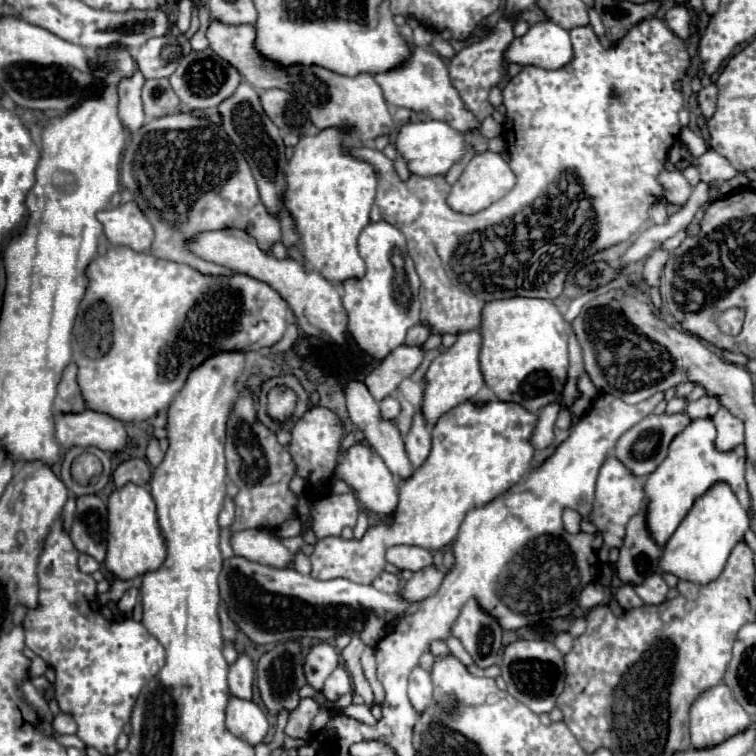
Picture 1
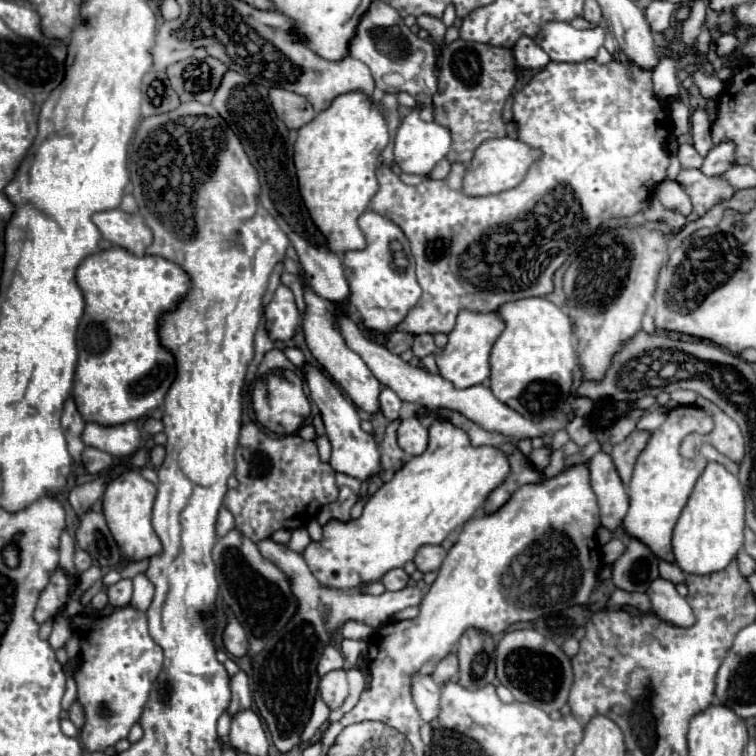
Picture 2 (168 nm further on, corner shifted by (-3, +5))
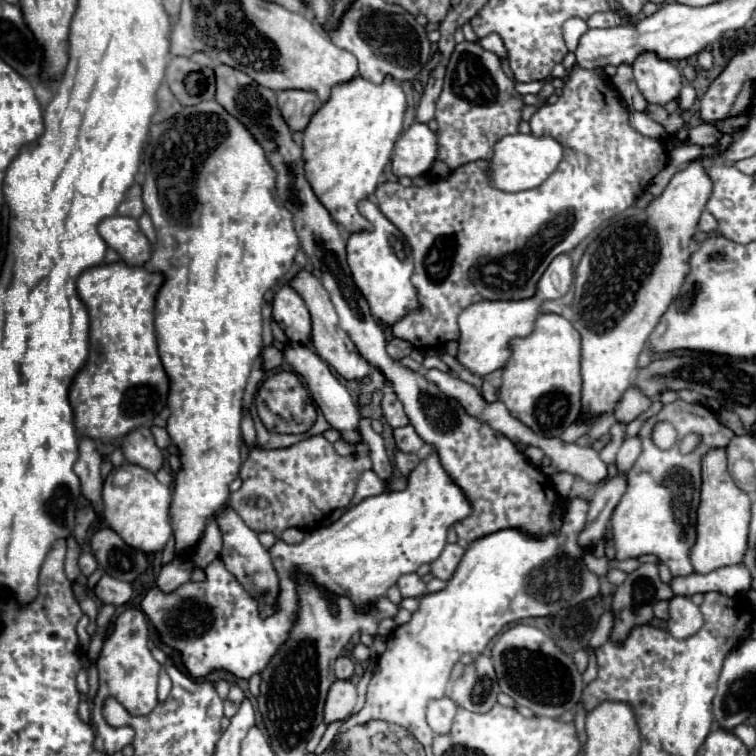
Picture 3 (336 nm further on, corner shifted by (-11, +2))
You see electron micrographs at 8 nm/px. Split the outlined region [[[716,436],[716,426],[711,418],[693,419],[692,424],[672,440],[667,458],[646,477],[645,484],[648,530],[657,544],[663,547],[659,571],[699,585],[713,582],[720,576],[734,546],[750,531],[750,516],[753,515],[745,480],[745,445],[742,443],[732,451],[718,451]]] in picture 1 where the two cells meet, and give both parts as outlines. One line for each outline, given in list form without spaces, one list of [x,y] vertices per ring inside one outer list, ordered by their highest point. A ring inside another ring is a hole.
[[[711,418],[693,419],[692,424],[672,440],[667,458],[646,477],[648,530],[652,538],[662,547],[688,515],[694,502],[718,482],[730,485],[742,508],[749,516],[753,515],[752,502],[745,480],[747,457],[745,445],[742,443],[732,451],[718,451],[715,446],[716,436],[716,426]]]
[[[724,482],[712,485],[704,496],[694,502],[690,512],[672,537],[663,546],[659,558],[659,571],[674,574],[679,580],[704,585],[720,576],[734,546],[750,531],[751,517],[742,508],[738,498]]]

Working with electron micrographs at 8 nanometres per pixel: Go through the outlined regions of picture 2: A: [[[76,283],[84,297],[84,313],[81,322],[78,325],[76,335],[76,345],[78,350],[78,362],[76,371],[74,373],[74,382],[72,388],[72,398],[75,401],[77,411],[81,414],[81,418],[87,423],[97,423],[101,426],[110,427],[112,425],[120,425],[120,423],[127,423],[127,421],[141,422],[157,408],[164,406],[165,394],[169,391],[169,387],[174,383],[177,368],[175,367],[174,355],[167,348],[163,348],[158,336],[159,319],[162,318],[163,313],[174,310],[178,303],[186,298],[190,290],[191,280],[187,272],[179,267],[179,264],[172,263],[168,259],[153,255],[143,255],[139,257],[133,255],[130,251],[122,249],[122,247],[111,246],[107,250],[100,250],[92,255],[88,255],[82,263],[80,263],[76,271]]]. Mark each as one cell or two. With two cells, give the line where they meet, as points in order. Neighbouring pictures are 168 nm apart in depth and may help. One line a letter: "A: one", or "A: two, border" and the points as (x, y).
A: one

